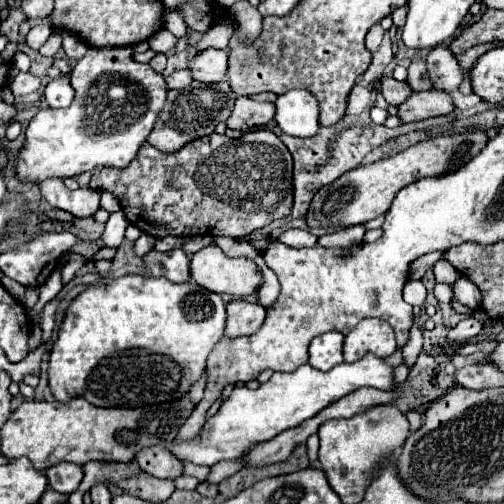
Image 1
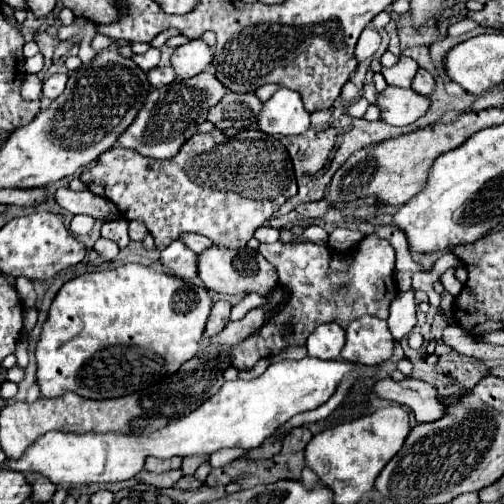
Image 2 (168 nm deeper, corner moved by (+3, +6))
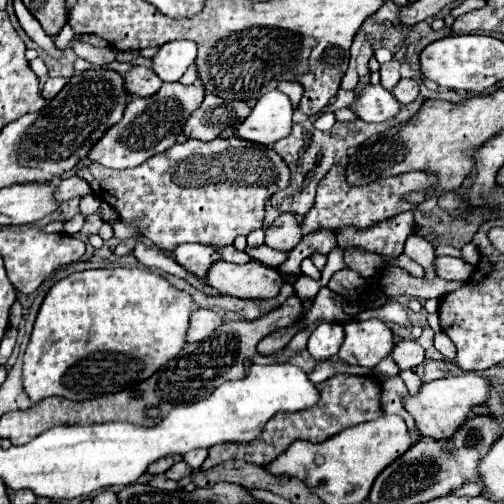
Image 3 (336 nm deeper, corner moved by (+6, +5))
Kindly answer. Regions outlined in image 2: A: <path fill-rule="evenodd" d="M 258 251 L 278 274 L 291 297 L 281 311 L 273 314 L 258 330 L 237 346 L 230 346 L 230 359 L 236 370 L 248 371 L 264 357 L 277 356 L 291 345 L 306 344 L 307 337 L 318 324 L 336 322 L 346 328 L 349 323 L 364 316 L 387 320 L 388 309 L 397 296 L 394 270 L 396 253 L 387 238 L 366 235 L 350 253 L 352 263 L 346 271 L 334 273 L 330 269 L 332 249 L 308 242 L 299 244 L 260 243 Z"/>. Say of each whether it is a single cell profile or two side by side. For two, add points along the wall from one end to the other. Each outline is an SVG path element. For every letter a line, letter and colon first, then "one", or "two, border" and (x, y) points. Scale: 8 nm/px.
A: one

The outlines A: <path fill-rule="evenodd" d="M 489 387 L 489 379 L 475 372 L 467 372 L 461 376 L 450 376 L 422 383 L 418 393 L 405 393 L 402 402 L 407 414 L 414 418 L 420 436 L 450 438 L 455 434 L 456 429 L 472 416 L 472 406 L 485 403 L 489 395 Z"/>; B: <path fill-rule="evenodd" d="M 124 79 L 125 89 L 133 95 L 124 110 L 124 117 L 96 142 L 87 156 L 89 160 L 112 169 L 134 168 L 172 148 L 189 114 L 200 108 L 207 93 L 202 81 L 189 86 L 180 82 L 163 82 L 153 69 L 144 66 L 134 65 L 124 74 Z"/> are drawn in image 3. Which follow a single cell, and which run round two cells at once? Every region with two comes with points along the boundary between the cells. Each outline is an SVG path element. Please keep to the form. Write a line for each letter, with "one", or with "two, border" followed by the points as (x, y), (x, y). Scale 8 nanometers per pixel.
A: one
B: two, border (163, 82), (150, 95), (133, 95)

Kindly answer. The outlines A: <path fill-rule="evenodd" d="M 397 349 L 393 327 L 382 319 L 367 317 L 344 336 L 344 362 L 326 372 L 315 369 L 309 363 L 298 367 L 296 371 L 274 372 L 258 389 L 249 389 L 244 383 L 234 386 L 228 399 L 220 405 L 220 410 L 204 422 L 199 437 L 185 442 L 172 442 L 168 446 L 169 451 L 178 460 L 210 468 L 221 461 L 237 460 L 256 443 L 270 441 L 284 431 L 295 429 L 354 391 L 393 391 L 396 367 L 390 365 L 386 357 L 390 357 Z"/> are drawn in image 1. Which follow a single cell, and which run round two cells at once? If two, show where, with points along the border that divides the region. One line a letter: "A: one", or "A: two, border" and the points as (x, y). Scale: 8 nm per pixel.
A: two, border (385, 358), (369, 352), (358, 360), (344, 362)

